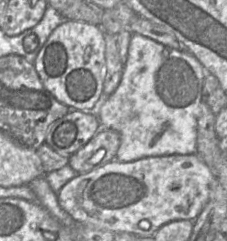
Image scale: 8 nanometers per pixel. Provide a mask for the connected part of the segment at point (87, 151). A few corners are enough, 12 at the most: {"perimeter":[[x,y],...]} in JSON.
{"perimeter":[[101,127],[69,157],[78,174],[114,160],[119,133]]}

